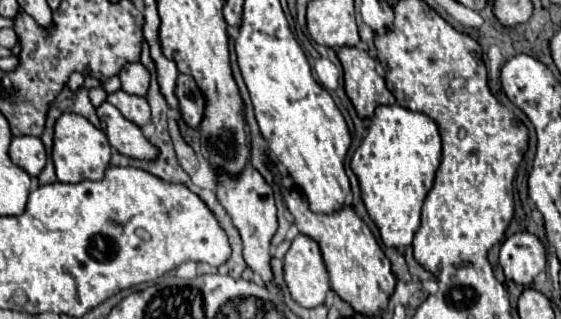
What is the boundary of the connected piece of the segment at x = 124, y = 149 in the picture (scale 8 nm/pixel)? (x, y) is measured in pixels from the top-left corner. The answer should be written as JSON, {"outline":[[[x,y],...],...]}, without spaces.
{"outline":[[[104,101],[102,105],[96,107],[96,115],[108,123],[106,127],[108,141],[122,155],[128,155],[134,159],[152,157],[152,145],[148,145],[148,139],[142,135],[140,129],[136,129],[136,125],[126,121],[124,115],[114,105]]]}

